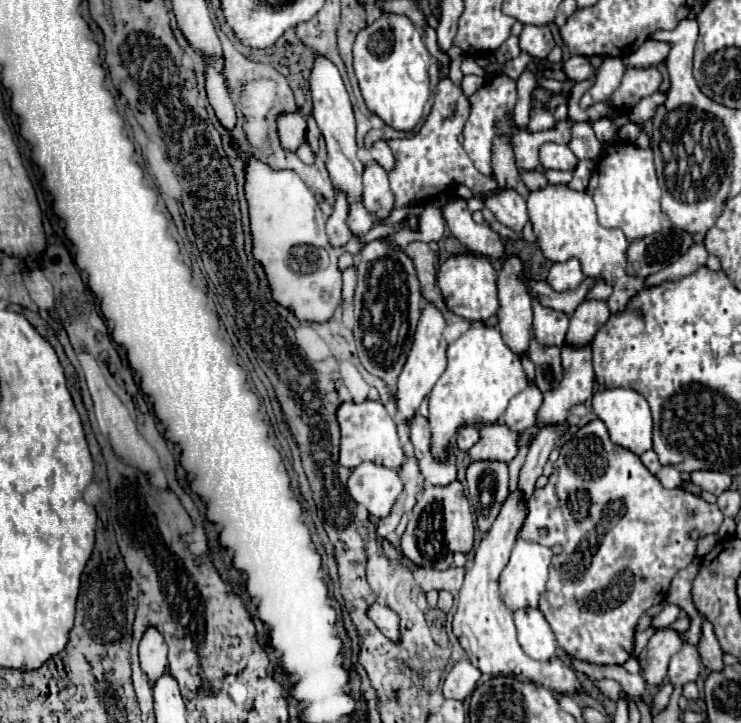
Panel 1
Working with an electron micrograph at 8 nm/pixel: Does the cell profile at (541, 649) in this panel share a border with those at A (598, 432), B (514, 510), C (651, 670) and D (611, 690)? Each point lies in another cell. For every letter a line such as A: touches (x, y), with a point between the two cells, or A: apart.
A: touches (550, 627)
B: touches (521, 646)
C: apart
D: apart

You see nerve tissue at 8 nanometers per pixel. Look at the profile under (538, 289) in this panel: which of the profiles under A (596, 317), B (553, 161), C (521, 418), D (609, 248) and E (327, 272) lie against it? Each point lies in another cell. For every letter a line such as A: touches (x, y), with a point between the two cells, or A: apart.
A: touches (576, 307)
B: apart
C: apart
D: touches (595, 276)
E: apart

